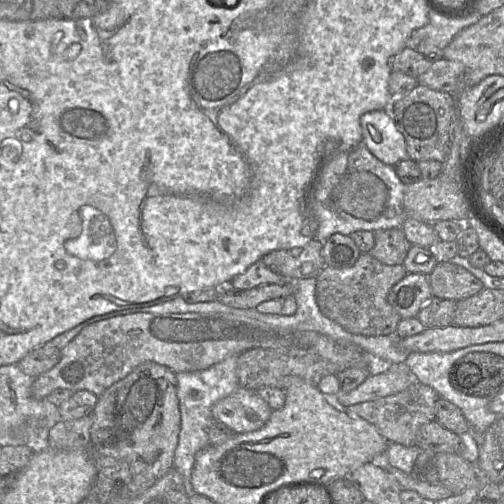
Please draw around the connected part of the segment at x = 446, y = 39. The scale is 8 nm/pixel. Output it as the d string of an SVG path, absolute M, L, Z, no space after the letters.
M428 9L429 22L412 32L407 46L416 50L420 43L431 43L444 49L466 27L476 23L482 17L478 12L465 18L446 18Z

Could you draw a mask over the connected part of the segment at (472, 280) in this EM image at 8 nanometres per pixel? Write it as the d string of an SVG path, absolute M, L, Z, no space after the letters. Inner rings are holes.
M454 261L437 263L428 277L433 297L456 302L484 288L477 277Z

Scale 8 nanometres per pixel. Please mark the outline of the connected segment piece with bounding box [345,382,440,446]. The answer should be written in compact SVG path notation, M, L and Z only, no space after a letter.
M417 382L396 394L355 404L345 409L373 425L387 441L404 446L415 446L419 428L435 420L439 398L432 387Z

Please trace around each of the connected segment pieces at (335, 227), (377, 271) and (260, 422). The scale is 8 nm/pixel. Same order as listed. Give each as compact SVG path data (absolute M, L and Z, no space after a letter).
M364 143L332 155L319 168L309 193L309 210L317 223L314 239L324 244L335 233L401 228L406 218L404 187L394 167L377 159Z
M361 253L352 267L325 266L322 269L316 277L316 302L326 317L352 334L364 336L394 334L401 317L389 303L388 293L407 273L403 265L385 265L370 253Z
M240 387L231 395L217 401L212 407L213 416L235 433L259 430L269 420L271 407L254 390Z

